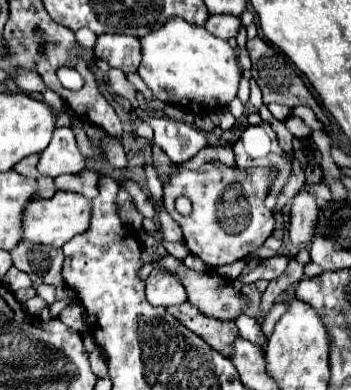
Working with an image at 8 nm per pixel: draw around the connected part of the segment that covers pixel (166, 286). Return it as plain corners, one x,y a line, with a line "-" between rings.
154,269
146,279
146,297
152,305
182,305
186,303
186,291
180,279
166,271
166,269

